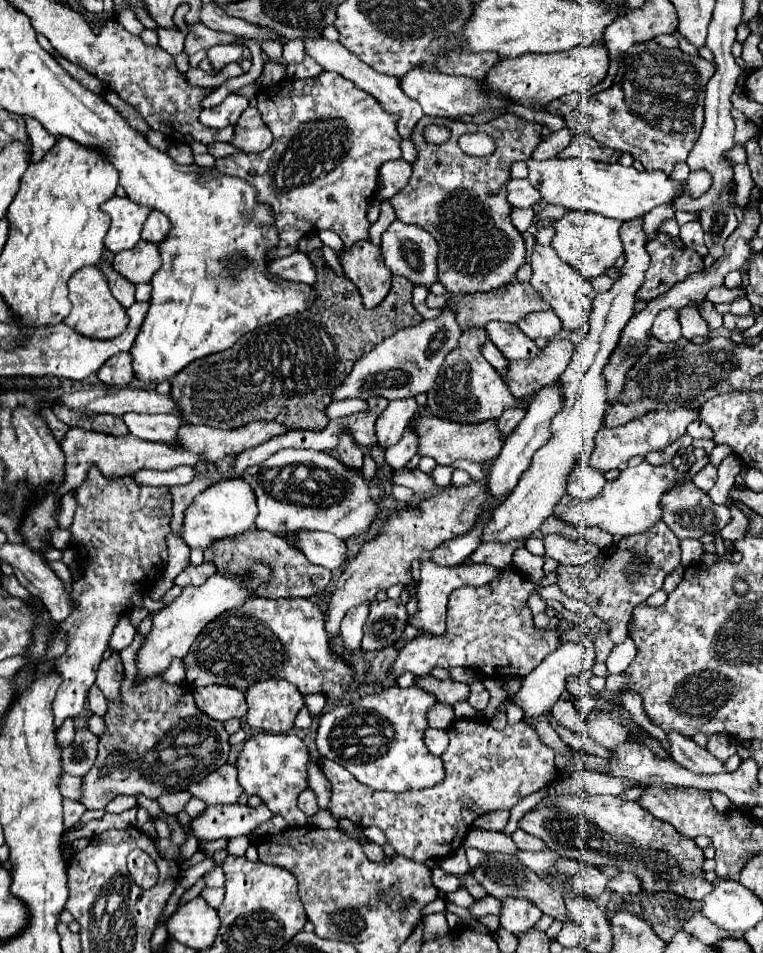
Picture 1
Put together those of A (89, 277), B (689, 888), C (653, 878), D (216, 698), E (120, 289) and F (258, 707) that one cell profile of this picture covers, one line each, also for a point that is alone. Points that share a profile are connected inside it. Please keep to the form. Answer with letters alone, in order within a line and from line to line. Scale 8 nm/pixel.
A
B C
D
E
F

